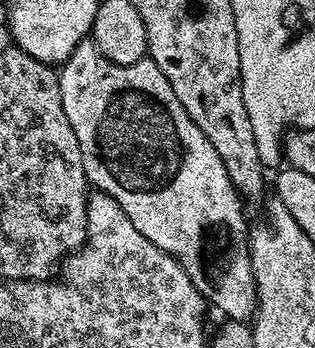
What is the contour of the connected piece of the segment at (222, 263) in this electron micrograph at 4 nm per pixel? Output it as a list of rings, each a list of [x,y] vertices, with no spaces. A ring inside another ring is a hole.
[[[85,41],[76,46],[74,53],[70,53],[70,57],[59,68],[58,74],[62,93],[62,109],[66,109],[66,121],[70,121],[70,129],[74,129],[74,137],[78,137],[78,149],[82,149],[82,165],[89,184],[95,190],[114,197],[114,201],[118,201],[122,213],[126,213],[126,217],[130,217],[134,229],[138,229],[138,233],[142,233],[142,237],[146,237],[146,241],[154,241],[154,245],[158,245],[158,249],[173,255],[182,265],[182,269],[186,269],[190,281],[194,281],[198,293],[204,296],[205,300],[210,301],[211,306],[213,303],[224,314],[225,320],[236,319],[240,323],[248,323],[256,314],[256,282],[254,281],[252,258],[248,252],[250,223],[244,220],[244,209],[240,205],[242,196],[230,181],[230,177],[226,173],[226,165],[222,165],[222,157],[218,157],[214,145],[210,145],[210,141],[206,141],[206,133],[202,133],[202,129],[198,129],[198,125],[194,125],[194,121],[190,121],[190,113],[186,113],[186,109],[182,109],[182,101],[178,101],[178,97],[174,97],[174,89],[170,89],[170,81],[166,81],[166,73],[162,73],[162,69],[158,69],[156,62],[147,57],[139,59],[129,67],[112,63],[96,47],[95,43]]]

